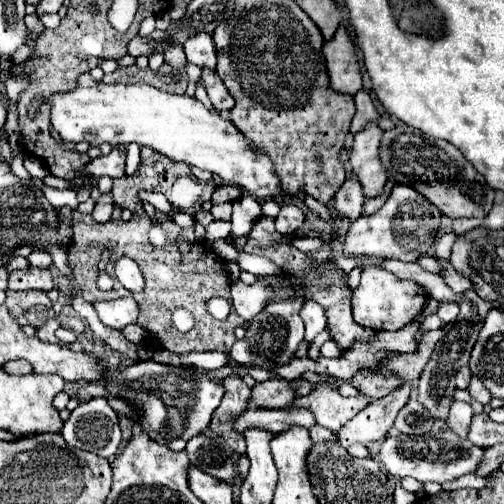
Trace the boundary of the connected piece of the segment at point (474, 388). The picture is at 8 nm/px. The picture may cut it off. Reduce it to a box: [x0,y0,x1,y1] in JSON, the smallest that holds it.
[469,376,491,404]

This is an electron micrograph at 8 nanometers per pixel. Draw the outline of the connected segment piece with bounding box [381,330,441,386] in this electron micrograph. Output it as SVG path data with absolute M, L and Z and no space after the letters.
M441 330L427 332L427 334L423 334L417 352L393 354L387 360L383 360L381 364L391 368L395 374L399 374L403 382L409 382L409 384L415 386L417 384L417 376L421 376L421 368L425 368L425 364L427 364L429 356L433 354L433 348L439 342L439 338L441 338Z

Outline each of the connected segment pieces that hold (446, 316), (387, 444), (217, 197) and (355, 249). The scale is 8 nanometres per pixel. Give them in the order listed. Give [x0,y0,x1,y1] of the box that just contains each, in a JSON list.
[[437,302,459,324],[379,430,483,482],[211,184,243,204],[343,186,439,262]]

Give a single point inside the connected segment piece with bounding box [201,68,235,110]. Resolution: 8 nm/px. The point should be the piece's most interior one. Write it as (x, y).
(222, 100)

